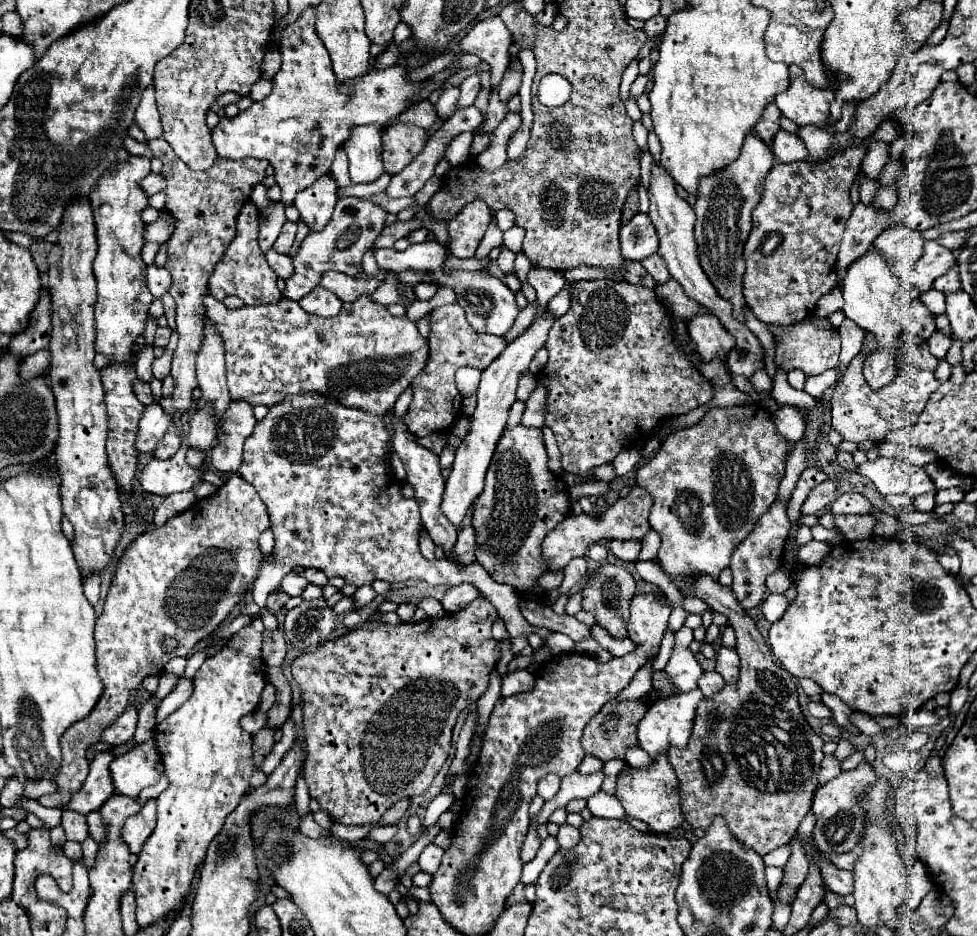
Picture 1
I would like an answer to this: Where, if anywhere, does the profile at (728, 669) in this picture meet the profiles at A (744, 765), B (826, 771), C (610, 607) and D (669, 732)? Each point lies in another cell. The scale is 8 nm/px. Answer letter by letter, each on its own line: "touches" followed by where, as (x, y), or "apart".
A: touches (739, 664)
B: apart
C: apart
D: apart

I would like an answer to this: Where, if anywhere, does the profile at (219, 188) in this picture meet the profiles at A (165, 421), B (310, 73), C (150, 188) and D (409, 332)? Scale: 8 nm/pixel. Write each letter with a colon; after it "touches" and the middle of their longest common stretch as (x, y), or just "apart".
A: touches (165, 409)
B: touches (244, 158)
C: touches (166, 181)
D: touches (205, 305)

